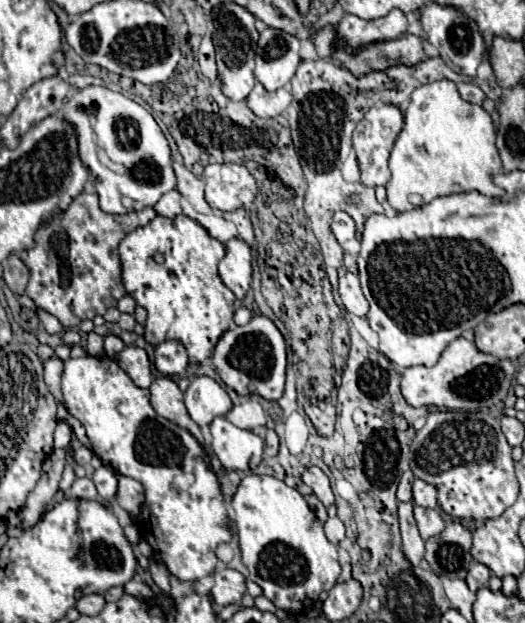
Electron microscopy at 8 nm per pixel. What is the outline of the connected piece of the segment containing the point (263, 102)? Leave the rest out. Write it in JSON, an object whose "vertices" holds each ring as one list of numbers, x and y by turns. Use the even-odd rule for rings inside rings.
{"vertices":[[260,82,246,98,248,108,260,118,274,118,282,114,290,106,290,102,292,102,292,94,288,90,280,88,276,92,268,92]]}

